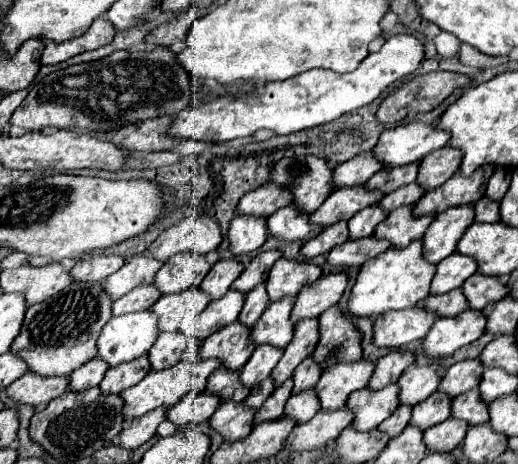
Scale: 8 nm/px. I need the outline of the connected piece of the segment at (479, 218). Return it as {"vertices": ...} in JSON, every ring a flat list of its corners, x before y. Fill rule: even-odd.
{"vertices":[[484,196,474,204,476,222,498,222,500,220,500,202]]}

